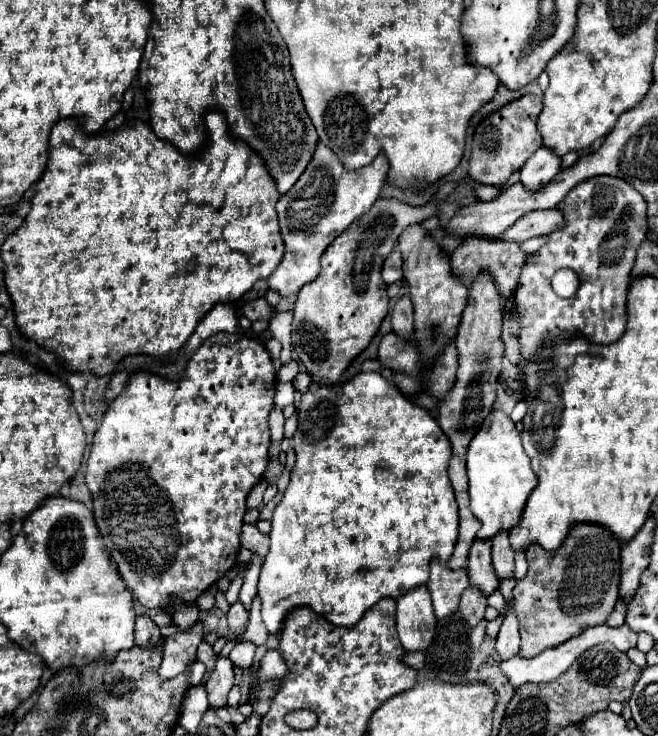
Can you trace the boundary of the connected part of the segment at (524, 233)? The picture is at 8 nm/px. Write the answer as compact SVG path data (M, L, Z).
M557 209L547 211L533 211L515 221L507 231L495 237L495 241L507 241L507 243L523 243L527 239L549 235L549 231L557 231L561 227L563 219Z

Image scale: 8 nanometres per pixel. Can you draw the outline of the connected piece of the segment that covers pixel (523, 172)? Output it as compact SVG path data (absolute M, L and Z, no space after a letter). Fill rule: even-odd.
M541 147L519 170L519 181L529 191L541 189L543 185L547 185L559 173L559 167L561 167L561 157L553 155L547 147Z

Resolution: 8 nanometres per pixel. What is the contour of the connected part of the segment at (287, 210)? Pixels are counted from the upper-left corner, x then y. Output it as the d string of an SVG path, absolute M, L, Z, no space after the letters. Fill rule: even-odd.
M317 145L317 151L305 169L305 175L293 185L289 193L285 193L277 203L277 215L281 225L281 235L285 241L285 255L279 267L267 279L269 289L277 291L281 297L297 295L299 289L317 279L321 271L321 255L333 243L335 235L341 235L355 219L365 215L379 197L381 187L385 185L389 163L385 155L377 155L377 159L357 171L345 171L341 161L325 147Z

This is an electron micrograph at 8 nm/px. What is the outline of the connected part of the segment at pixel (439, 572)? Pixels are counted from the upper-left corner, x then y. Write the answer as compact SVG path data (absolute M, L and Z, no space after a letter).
M439 559L431 561L431 577L427 589L433 599L433 611L437 621L443 621L459 607L461 593L469 587L469 577L465 571L451 571Z

